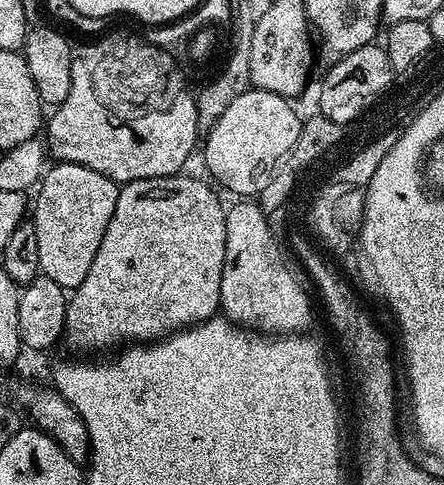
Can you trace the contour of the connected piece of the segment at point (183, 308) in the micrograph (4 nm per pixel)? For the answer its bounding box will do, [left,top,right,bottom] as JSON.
[65,178,226,350]

